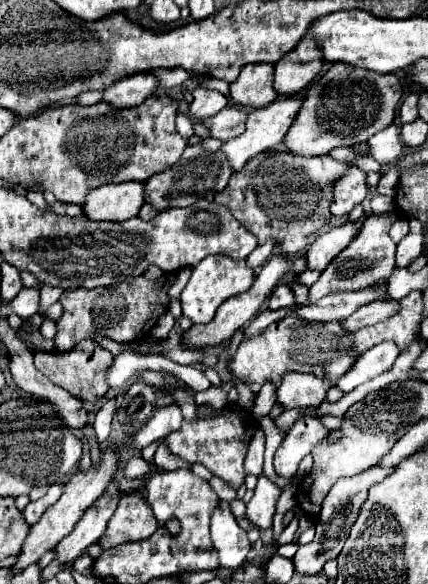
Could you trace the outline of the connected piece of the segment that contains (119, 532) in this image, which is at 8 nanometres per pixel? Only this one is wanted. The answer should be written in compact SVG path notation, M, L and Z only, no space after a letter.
M125 494L119 500L115 514L111 516L105 534L99 544L103 548L113 548L125 542L139 542L149 538L157 530L157 520L147 502L135 498L135 494Z

